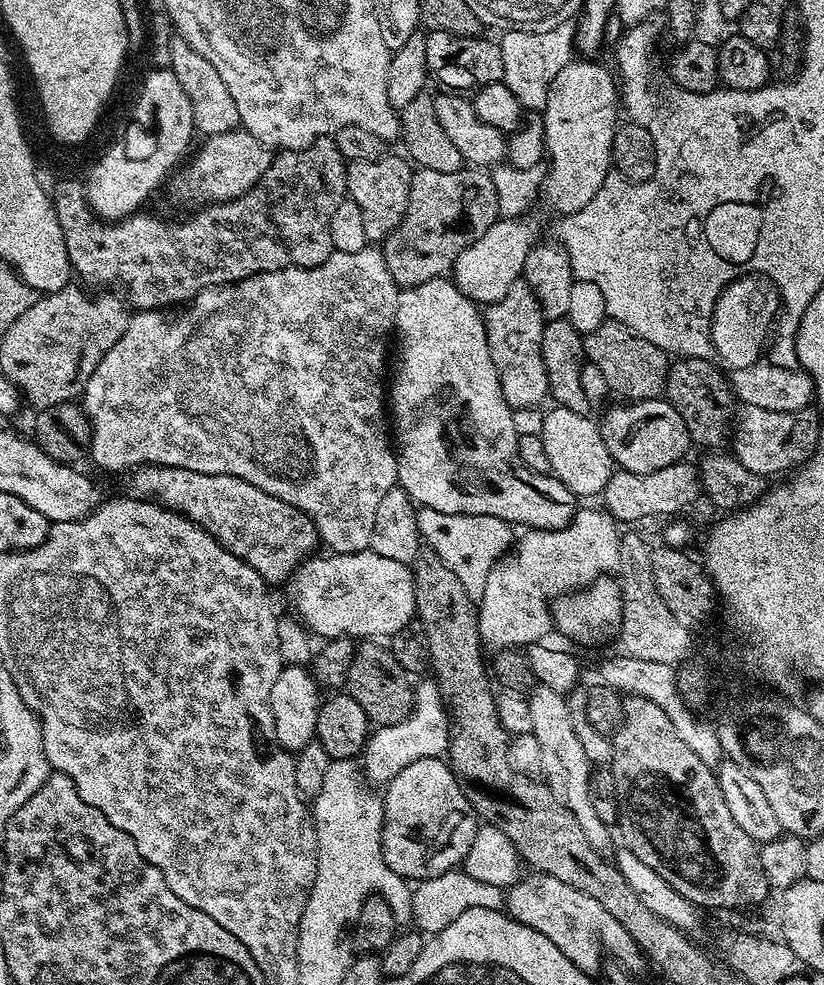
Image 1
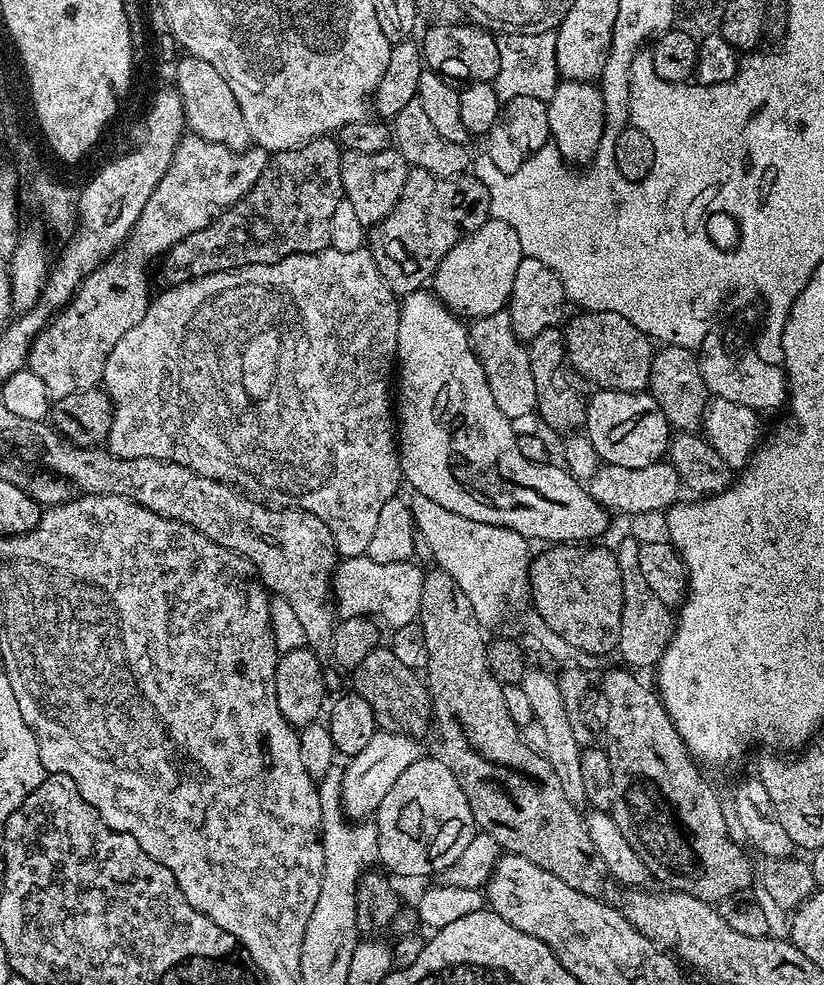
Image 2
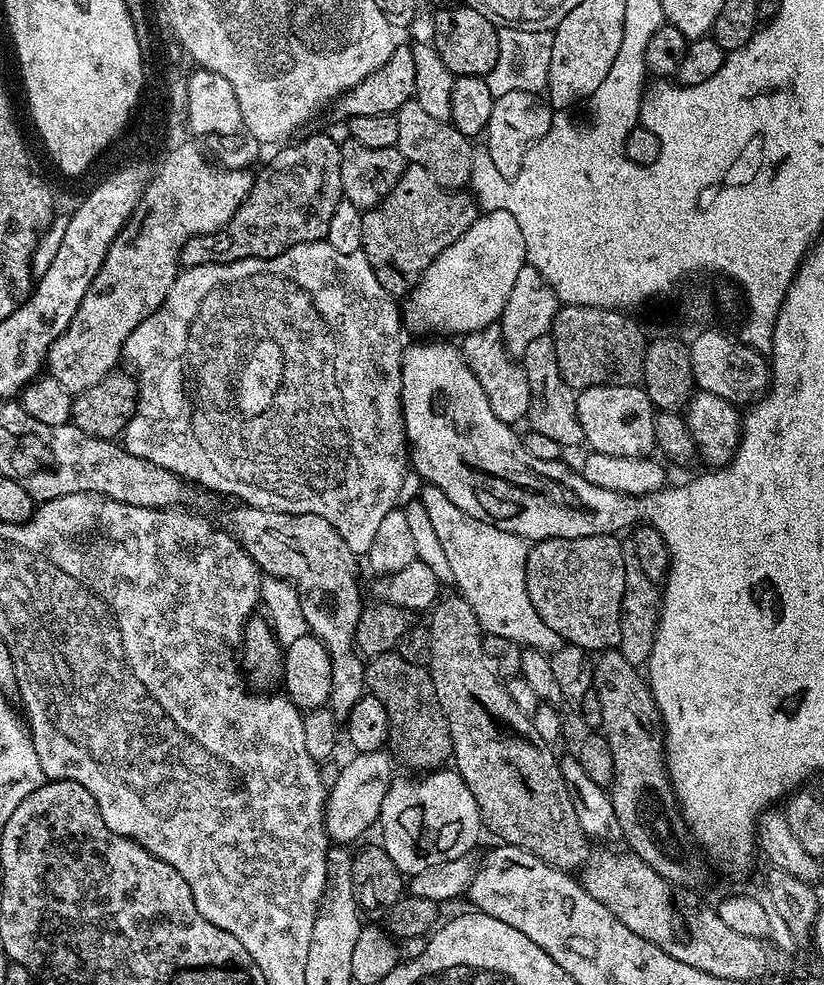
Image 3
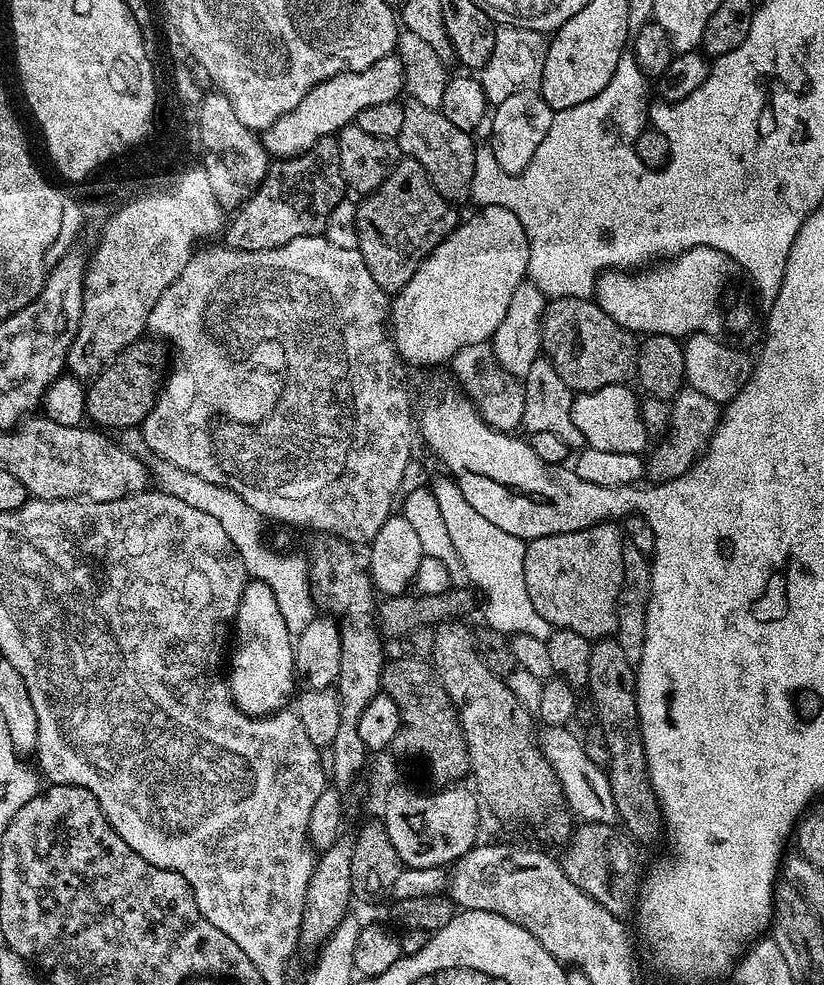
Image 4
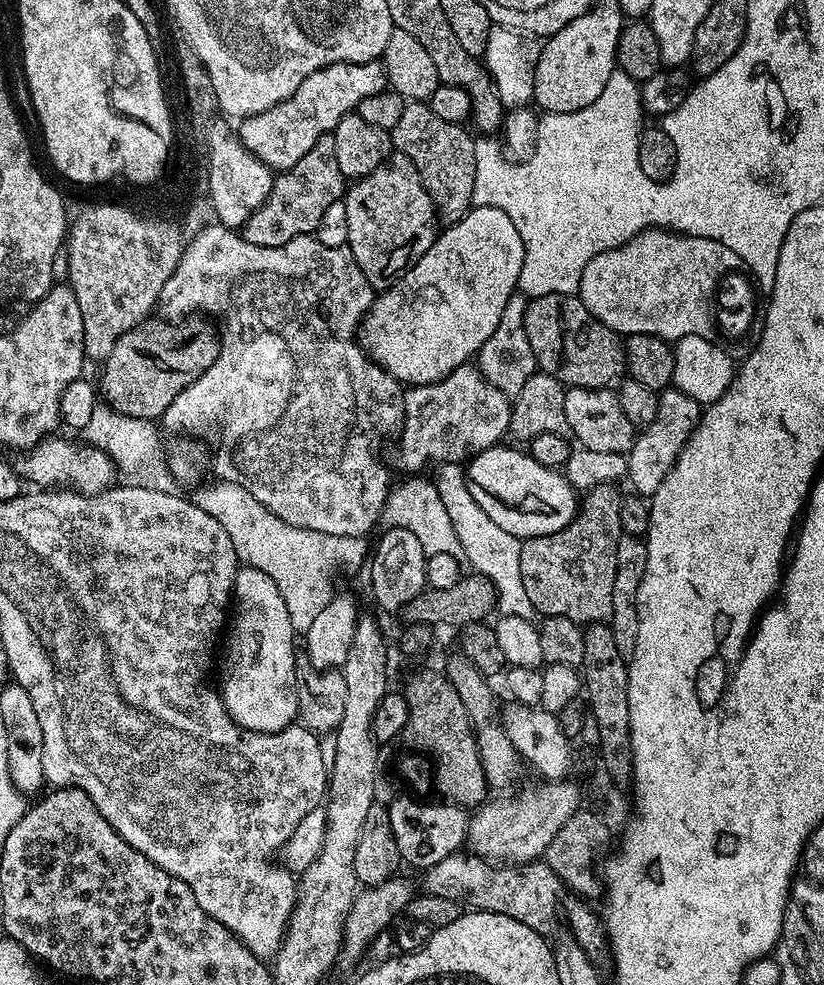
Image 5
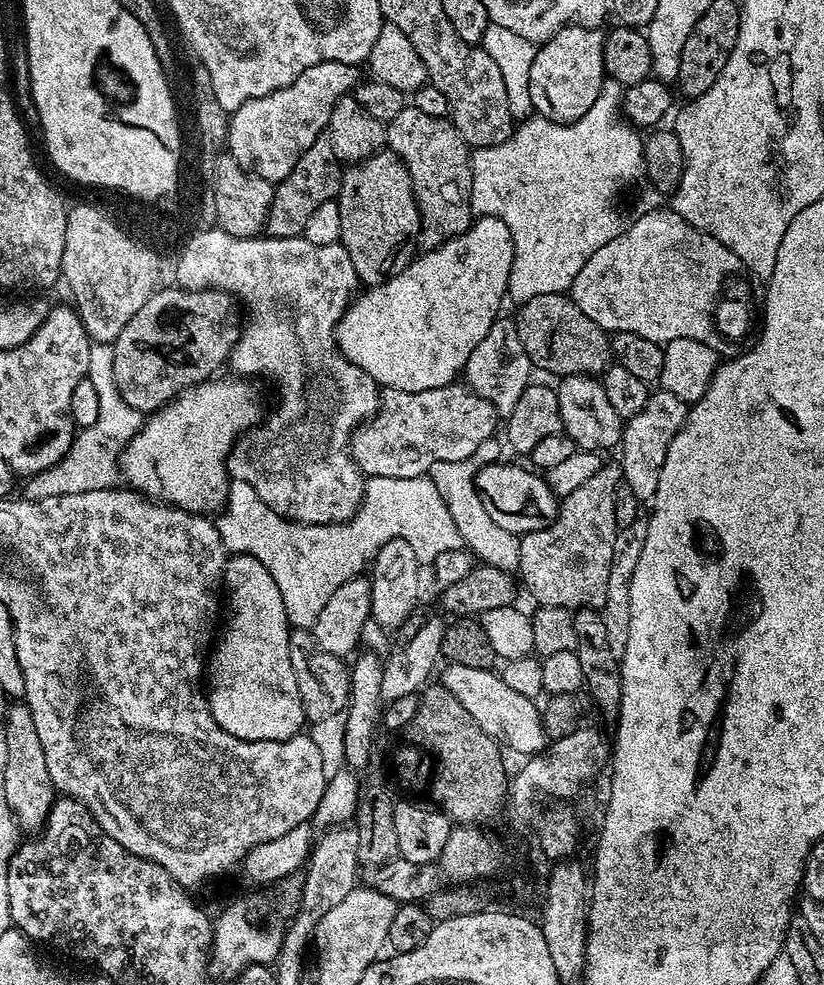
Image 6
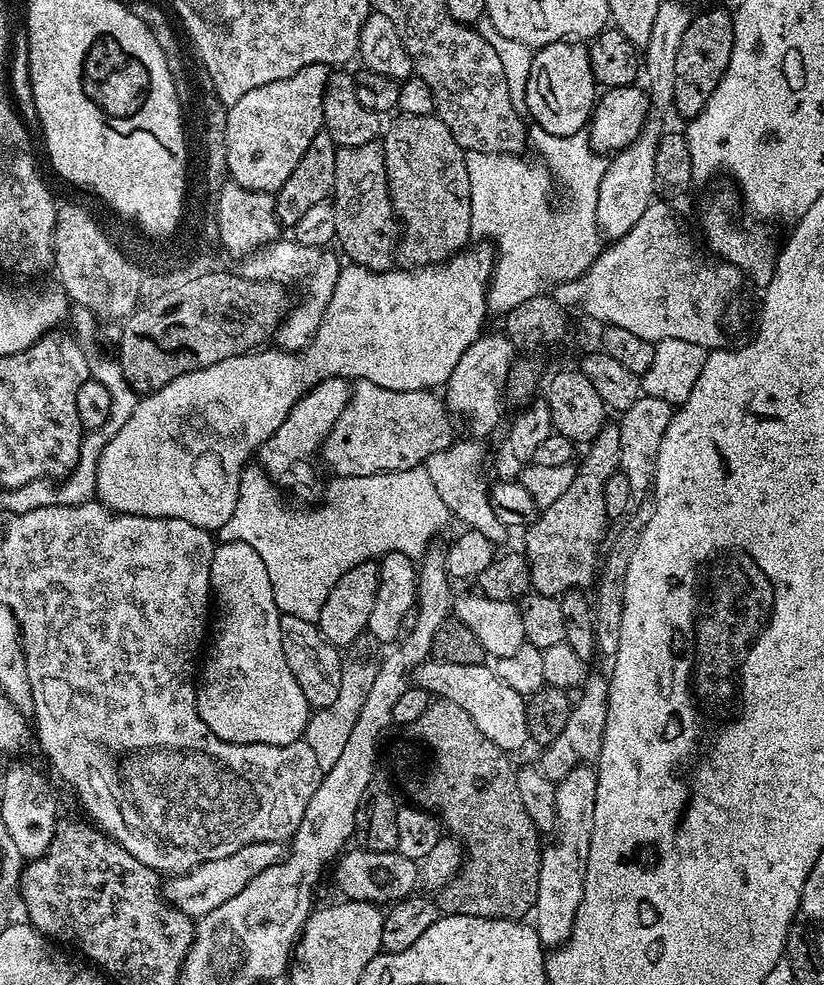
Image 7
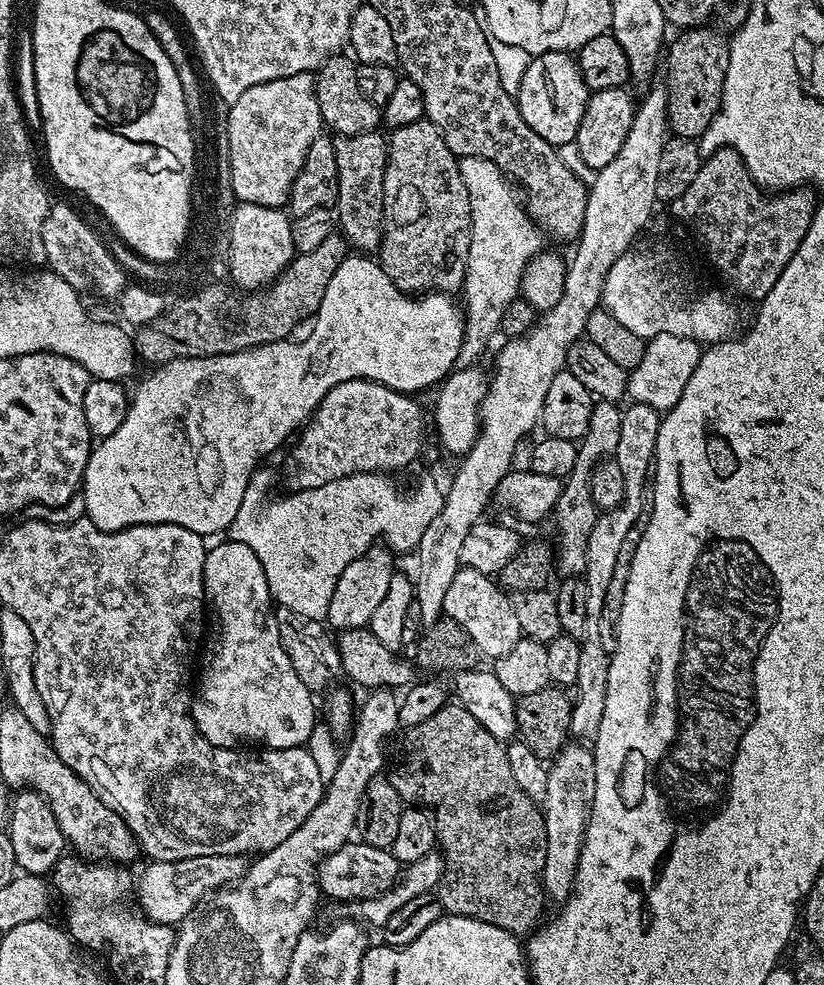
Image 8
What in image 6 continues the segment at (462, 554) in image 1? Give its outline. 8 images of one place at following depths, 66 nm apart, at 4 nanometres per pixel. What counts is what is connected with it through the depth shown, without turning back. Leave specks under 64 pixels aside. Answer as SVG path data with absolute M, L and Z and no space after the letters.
M493 438L482 442L474 454L462 458L460 462L434 462L430 473L434 486L438 486L438 494L442 494L442 502L446 502L446 510L450 510L450 518L454 518L454 526L458 526L458 534L462 534L464 543L477 561L489 564L503 572L512 572L519 566L520 536L510 530L502 530L494 518L482 506L480 491L476 489L476 476L488 464L497 463L501 459L499 439Z

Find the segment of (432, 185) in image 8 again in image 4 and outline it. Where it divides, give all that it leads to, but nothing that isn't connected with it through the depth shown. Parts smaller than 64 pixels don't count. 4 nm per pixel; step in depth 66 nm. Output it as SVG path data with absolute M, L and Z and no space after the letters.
M414 99L404 104L402 130L398 137L400 151L407 159L416 160L422 170L426 170L430 182L446 200L461 202L469 199L478 147L477 141L472 139L473 133L458 130L458 126L441 114L439 108L422 106L422 102Z

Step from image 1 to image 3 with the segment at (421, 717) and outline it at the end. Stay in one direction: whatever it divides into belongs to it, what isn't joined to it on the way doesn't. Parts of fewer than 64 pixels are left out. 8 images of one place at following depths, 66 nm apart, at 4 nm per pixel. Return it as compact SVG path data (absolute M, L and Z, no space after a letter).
M387 751L357 752L348 765L340 768L337 782L327 789L324 802L324 829L333 845L348 846L351 840L356 840L368 827L375 825L380 818L383 798L394 779L392 772L393 757L387 756Z

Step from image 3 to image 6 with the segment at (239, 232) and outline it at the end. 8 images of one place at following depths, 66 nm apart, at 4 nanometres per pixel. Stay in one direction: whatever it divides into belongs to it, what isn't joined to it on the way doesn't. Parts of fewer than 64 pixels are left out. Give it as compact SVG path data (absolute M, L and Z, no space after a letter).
M327 134L314 138L310 150L298 158L294 170L290 170L290 174L286 174L286 178L275 185L276 193L268 211L267 235L278 238L301 235L306 222L314 218L314 210L318 210L322 202L337 199L341 175L342 162L334 154L334 142L330 142Z

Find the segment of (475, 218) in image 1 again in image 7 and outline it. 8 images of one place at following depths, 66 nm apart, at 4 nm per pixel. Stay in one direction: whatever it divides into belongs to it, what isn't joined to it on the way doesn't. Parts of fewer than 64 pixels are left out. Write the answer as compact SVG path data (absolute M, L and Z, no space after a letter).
M373 142L366 146L353 148L337 148L334 158L334 186L330 203L334 210L335 243L340 244L339 251L353 264L362 266L370 272L386 272L393 267L392 259L398 256L398 241L402 235L400 222L392 209L392 199L388 189L388 175L384 165L384 149Z

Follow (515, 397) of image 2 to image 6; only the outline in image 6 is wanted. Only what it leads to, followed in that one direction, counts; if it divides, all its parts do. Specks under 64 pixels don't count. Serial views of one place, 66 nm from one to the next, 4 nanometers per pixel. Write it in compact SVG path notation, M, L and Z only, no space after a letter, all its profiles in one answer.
M464 382L421 392L388 390L370 419L352 433L352 461L365 477L418 478L431 473L434 462L460 462L497 435L496 408Z

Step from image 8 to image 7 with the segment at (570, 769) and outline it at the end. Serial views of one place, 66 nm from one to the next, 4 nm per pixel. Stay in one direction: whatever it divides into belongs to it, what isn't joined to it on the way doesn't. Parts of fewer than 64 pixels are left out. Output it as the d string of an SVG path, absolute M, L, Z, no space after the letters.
M578 766L556 785L556 831L552 844L545 843L540 854L538 898L534 909L534 927L545 949L559 948L570 938L582 890L586 882L586 858L590 854L590 834L594 834L594 798L598 790L596 769Z

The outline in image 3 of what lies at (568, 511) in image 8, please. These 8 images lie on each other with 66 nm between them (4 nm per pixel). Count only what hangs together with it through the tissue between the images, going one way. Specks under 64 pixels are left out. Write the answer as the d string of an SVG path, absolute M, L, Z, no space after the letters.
M612 536L537 541L529 549L526 562L526 590L530 602L542 622L565 643L576 645L590 654L617 649L621 642L621 604L627 559L621 544Z

